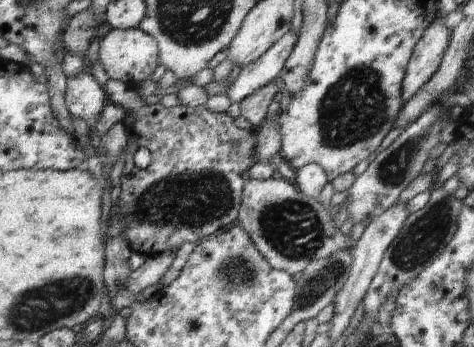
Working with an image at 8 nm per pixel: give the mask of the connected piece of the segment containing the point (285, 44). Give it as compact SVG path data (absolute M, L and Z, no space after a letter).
M289 32L261 60L243 68L237 80L227 90L227 98L231 100L231 104L235 102L241 104L247 96L253 96L253 92L257 92L263 86L269 86L275 78L279 78L287 60L295 52L299 40L301 36L297 32Z

